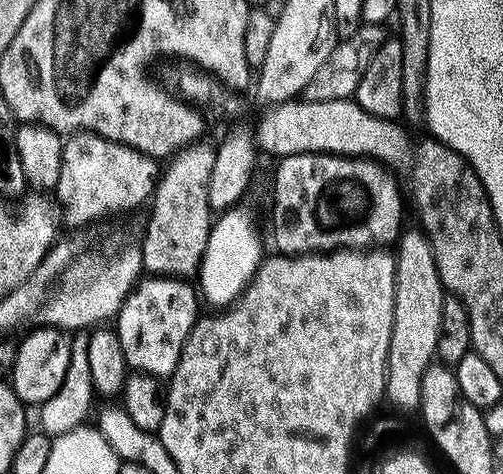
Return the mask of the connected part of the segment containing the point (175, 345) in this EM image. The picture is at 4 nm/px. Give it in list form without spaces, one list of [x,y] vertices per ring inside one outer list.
[[[148,275],[140,279],[135,289],[125,298],[119,315],[114,321],[115,333],[121,338],[121,350],[125,350],[125,362],[132,373],[153,376],[160,382],[170,381],[177,370],[177,362],[181,358],[181,350],[193,330],[196,320],[201,315],[200,297],[194,283],[175,276]]]

